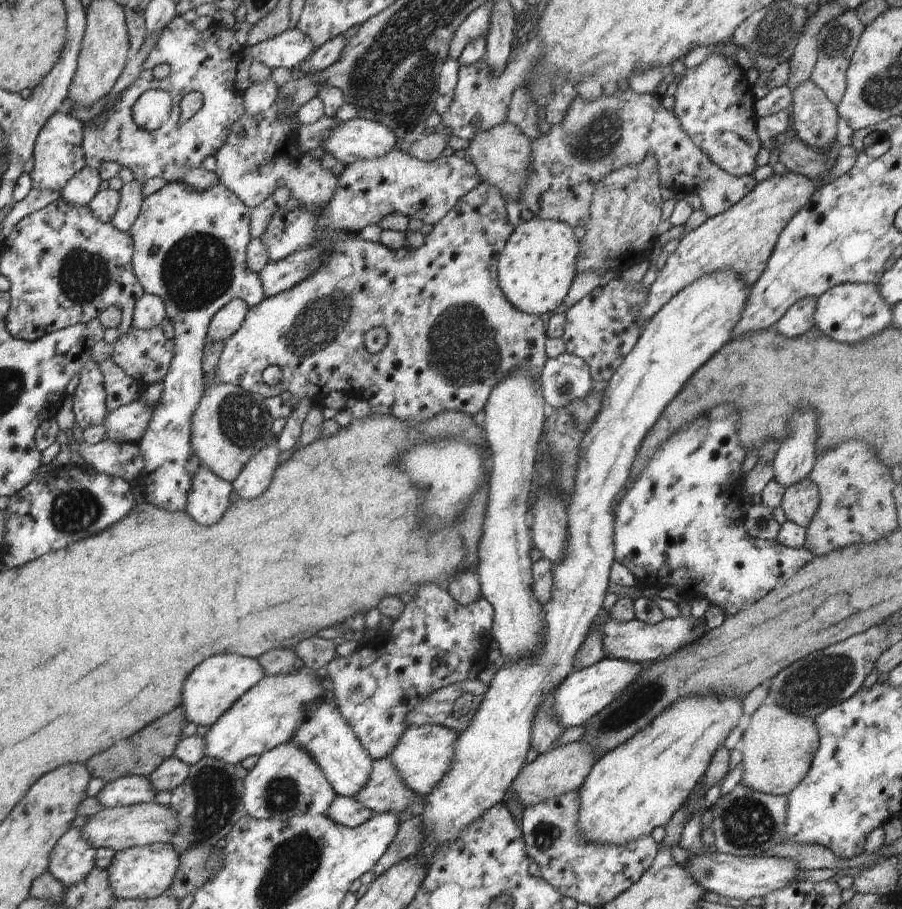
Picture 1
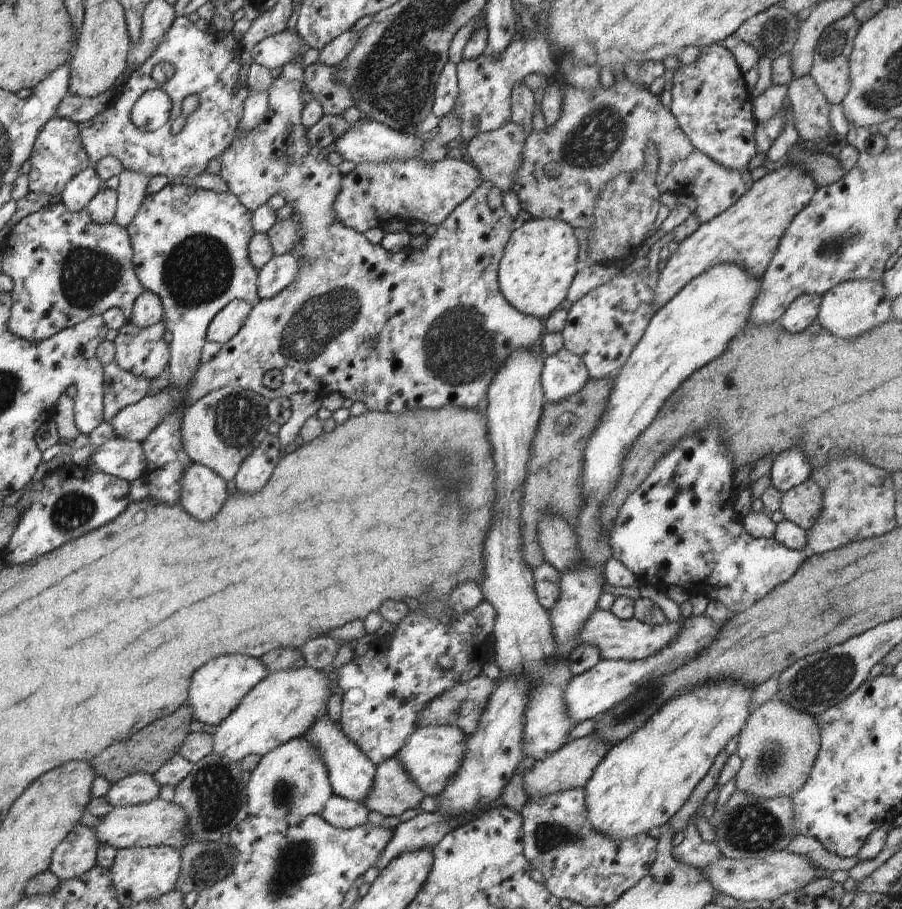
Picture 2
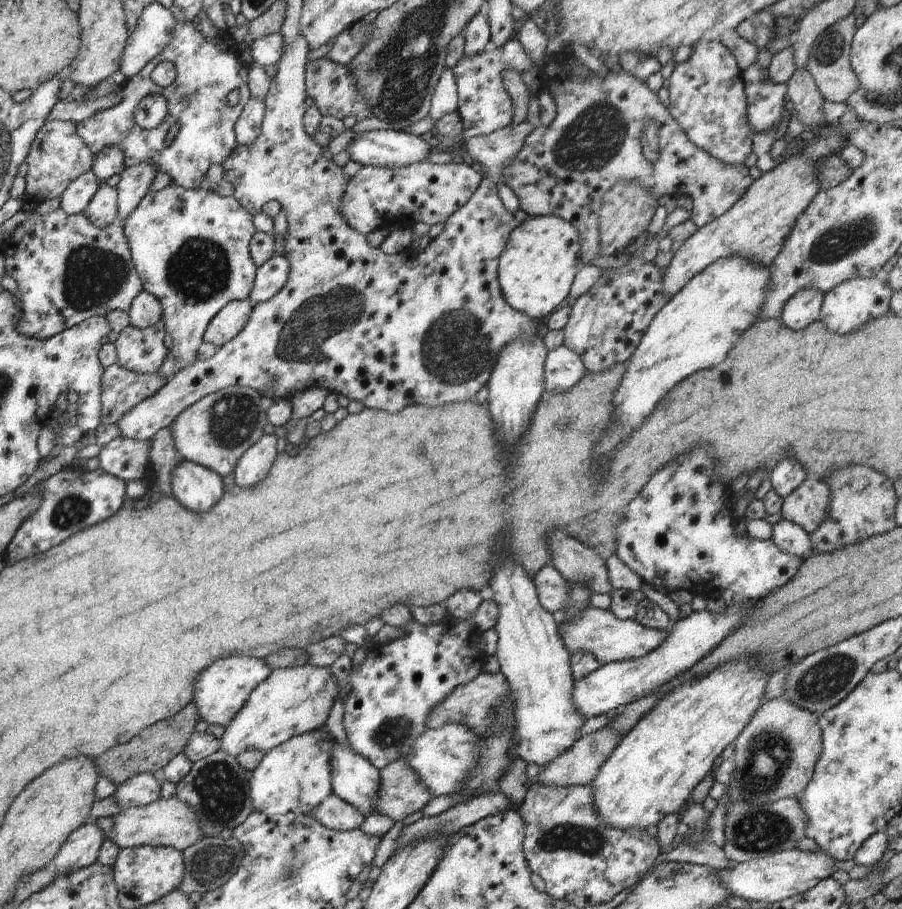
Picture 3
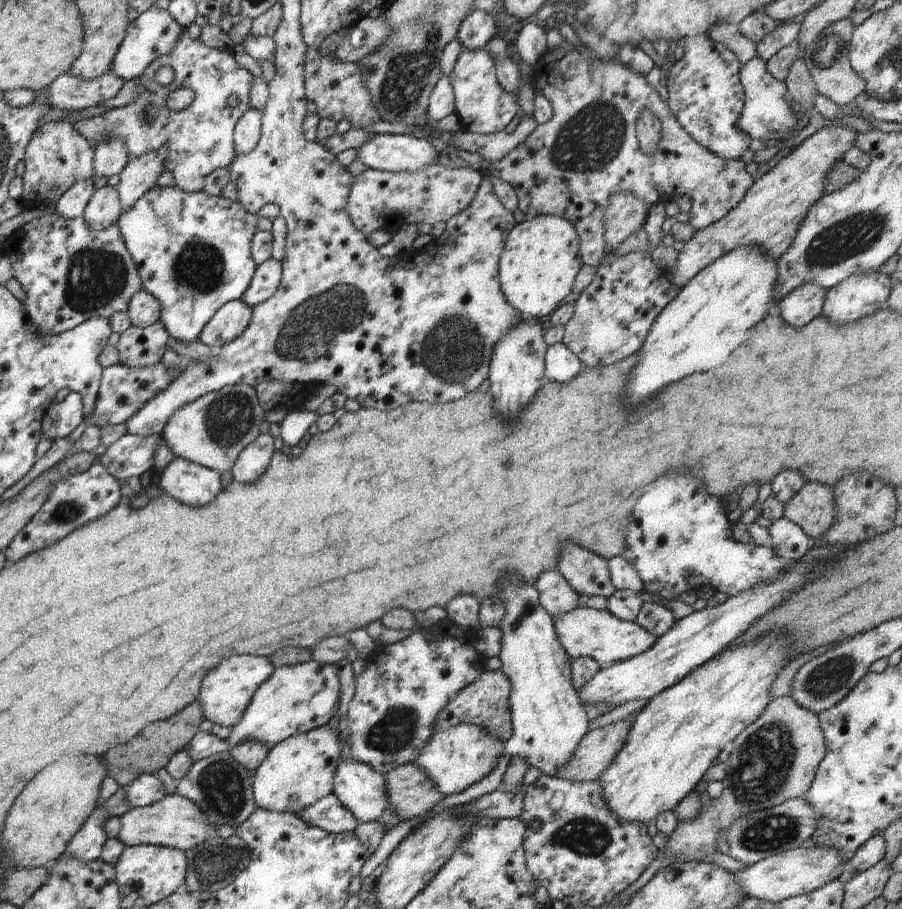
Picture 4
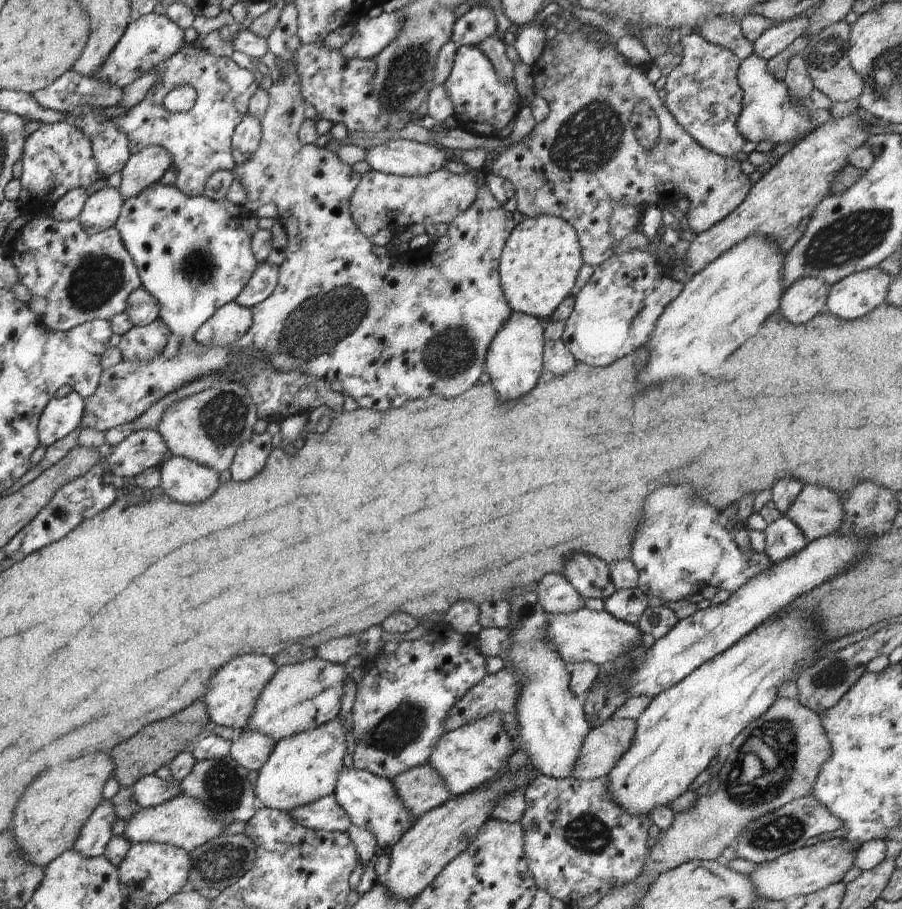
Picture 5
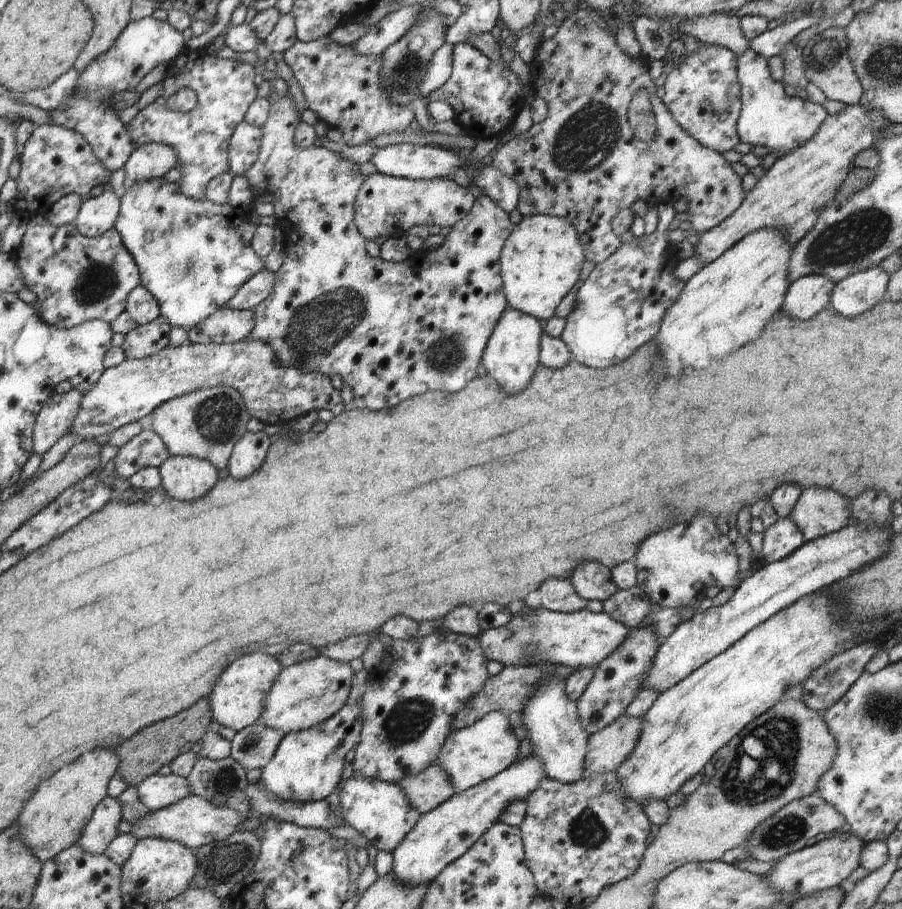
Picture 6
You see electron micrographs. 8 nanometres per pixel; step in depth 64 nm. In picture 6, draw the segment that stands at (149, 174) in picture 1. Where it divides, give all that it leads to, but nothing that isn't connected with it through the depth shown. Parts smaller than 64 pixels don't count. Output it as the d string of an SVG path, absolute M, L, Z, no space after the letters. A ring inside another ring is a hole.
M184 47L173 58L162 81L162 95L142 108L133 120L125 124L134 148L146 143L170 146L176 152L182 178L180 190L192 200L206 200L210 180L228 172L228 146L236 126L244 121L248 107L256 100L256 72L250 63L210 56L206 49ZM190 88L196 94L196 106L188 112L168 108L168 98L178 90Z

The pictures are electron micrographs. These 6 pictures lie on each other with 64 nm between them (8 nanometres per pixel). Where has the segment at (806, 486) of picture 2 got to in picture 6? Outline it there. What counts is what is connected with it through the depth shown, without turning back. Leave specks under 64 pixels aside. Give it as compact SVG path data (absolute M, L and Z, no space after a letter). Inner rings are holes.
M813 486L805 488L798 497L798 502L789 516L800 529L805 542L820 538L850 524L850 500L832 489Z

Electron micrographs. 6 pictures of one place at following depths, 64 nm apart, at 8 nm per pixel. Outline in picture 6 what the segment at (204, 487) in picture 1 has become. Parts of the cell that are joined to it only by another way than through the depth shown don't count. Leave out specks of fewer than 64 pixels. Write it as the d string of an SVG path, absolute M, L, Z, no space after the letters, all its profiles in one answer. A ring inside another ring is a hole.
M169 456L160 466L161 486L182 502L192 502L210 492L218 482L218 470L210 462L192 456Z

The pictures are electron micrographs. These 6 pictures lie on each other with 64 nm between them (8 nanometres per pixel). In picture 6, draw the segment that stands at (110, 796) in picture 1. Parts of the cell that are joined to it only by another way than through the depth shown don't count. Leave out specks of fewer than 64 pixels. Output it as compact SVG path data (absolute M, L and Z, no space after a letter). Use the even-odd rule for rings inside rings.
M172 773L149 776L135 787L142 804L152 811L168 808L193 794L188 786L188 778Z

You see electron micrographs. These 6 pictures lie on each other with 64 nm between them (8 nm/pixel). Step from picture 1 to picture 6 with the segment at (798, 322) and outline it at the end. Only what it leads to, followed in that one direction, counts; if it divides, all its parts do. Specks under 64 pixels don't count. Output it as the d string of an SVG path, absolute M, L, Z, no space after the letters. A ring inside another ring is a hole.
M802 276L788 287L783 309L798 320L810 320L829 306L830 294L836 283L826 276Z

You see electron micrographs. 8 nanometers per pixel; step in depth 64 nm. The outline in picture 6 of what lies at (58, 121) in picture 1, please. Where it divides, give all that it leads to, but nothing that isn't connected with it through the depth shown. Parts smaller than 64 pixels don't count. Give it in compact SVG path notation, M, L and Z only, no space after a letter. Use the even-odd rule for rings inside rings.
M56 125L37 126L28 137L19 159L20 173L15 180L18 192L16 192L13 207L16 212L26 215L32 211L31 203L34 200L38 203L46 202L48 205L53 205L69 194L78 194L82 198L91 191L99 190L103 185L108 184L110 176L112 176L112 172L108 172L108 168L104 168L104 164L100 164L100 160L96 158L91 146L80 134Z

